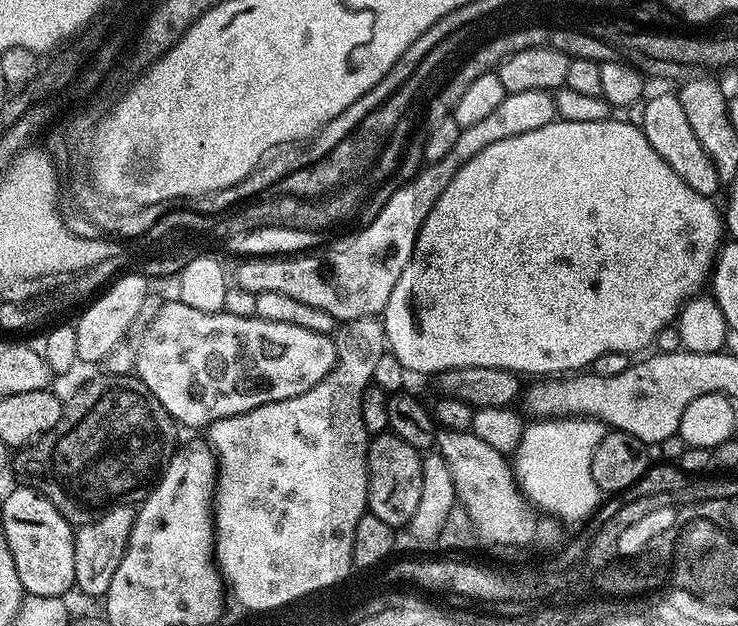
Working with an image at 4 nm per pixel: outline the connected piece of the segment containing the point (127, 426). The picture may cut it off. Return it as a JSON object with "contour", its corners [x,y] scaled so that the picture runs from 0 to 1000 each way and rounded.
{"contour":[[[136,597],[131,607],[107,615],[114,625],[114,681],[89,696],[73,696],[73,681],[62,687],[42,709],[26,717],[19,728],[19,748],[31,772],[49,781],[69,805],[91,824],[93,837],[107,840],[115,835],[121,821],[134,819],[156,807],[178,800],[183,786],[205,781],[217,765],[232,728],[238,724],[238,685],[241,677],[232,661],[214,642],[214,636],[194,615],[184,597],[148,601]]]}

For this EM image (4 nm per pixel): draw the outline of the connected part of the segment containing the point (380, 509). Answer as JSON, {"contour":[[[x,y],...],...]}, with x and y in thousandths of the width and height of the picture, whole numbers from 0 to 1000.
{"contour":[[[523,688],[505,695],[499,704],[499,810],[500,819],[533,843],[549,842],[557,831],[572,783],[572,728],[561,712],[550,712],[545,700]]]}

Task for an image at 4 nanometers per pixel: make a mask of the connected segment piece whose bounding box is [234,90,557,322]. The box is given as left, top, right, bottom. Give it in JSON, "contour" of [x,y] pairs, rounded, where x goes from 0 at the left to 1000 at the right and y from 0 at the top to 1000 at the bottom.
{"contour":[[[707,144],[683,152],[680,165],[671,173],[653,195],[642,201],[631,201],[621,214],[621,227],[610,238],[604,252],[593,252],[593,259],[575,265],[575,270],[560,284],[554,294],[547,294],[520,326],[520,334],[500,355],[495,364],[484,367],[478,377],[472,377],[457,396],[444,403],[444,436],[438,435],[439,422],[424,406],[397,406],[393,409],[337,409],[327,414],[317,435],[321,455],[340,466],[371,466],[374,470],[393,470],[393,476],[404,476],[404,482],[415,482],[415,489],[425,489],[431,495],[442,495],[457,514],[496,508],[497,505],[515,505],[520,497],[523,482],[528,482],[528,468],[534,463],[534,450],[545,444],[545,431],[550,431],[550,419],[556,419],[556,406],[561,399],[561,387],[569,372],[572,355],[577,342],[599,316],[599,304],[610,297],[610,284],[621,278],[621,272],[642,246],[653,246],[659,233],[669,233],[669,227],[680,227],[680,220],[696,220],[696,214],[713,214],[713,208],[729,208],[729,201],[740,201],[755,190],[753,163],[747,147],[734,144]]]}

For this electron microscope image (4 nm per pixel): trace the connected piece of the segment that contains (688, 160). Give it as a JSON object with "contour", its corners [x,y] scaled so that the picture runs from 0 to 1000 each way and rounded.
{"contour":[[[911,145],[881,153],[871,161],[873,192],[870,190],[870,203],[881,233],[886,233],[886,240],[897,246],[902,265],[908,265],[908,272],[913,272],[913,278],[919,278],[919,284],[924,284],[924,291],[935,297],[935,304],[946,304],[946,310],[961,316],[969,315],[969,307],[978,299],[977,284],[967,272],[967,259],[962,259],[962,246],[951,240],[951,227],[946,227],[940,216],[930,188],[930,176],[924,176],[920,152]]]}

